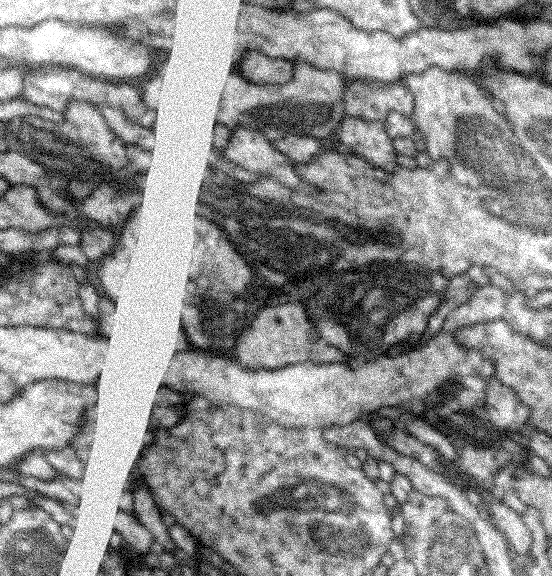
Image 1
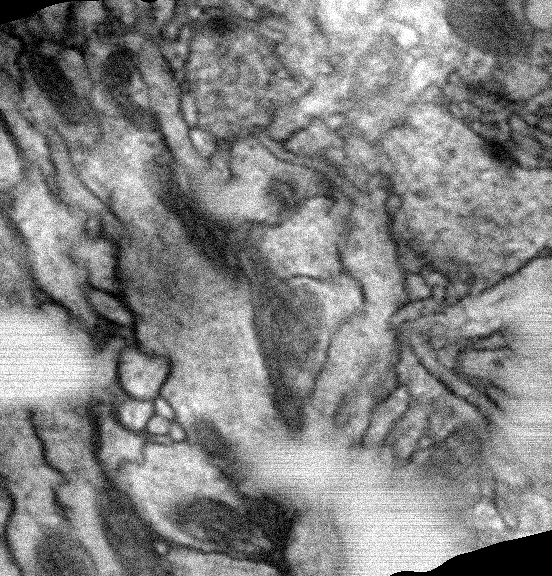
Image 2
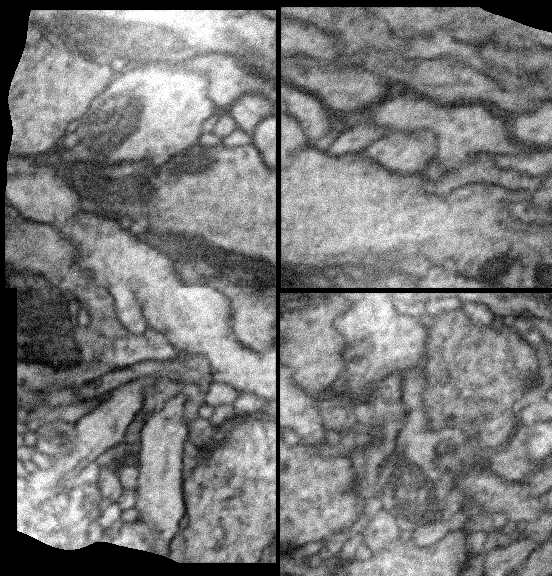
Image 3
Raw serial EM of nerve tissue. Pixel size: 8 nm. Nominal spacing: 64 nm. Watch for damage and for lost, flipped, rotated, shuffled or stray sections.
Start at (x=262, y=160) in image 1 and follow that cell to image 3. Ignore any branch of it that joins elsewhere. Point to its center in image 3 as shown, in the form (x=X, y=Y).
(x=410, y=153)

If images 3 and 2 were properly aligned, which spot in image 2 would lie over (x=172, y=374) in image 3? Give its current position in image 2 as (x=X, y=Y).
(x=424, y=339)

